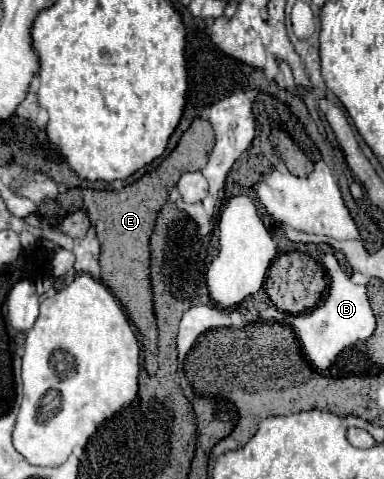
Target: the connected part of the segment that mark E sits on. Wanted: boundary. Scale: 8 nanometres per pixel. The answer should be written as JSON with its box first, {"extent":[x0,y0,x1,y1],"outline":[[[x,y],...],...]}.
{"extent":[84,119,214,375],"outline":[[[194,119],[188,131],[180,137],[176,149],[160,163],[160,167],[146,173],[132,185],[120,191],[92,191],[84,189],[84,207],[98,233],[102,247],[100,267],[104,285],[116,295],[116,299],[126,309],[132,323],[138,327],[144,345],[144,369],[154,375],[158,369],[158,347],[156,347],[156,317],[152,309],[152,287],[150,287],[150,249],[148,239],[154,229],[154,221],[168,199],[168,191],[178,183],[180,175],[186,171],[200,171],[208,163],[208,153],[214,145],[212,125],[206,119]]]}

